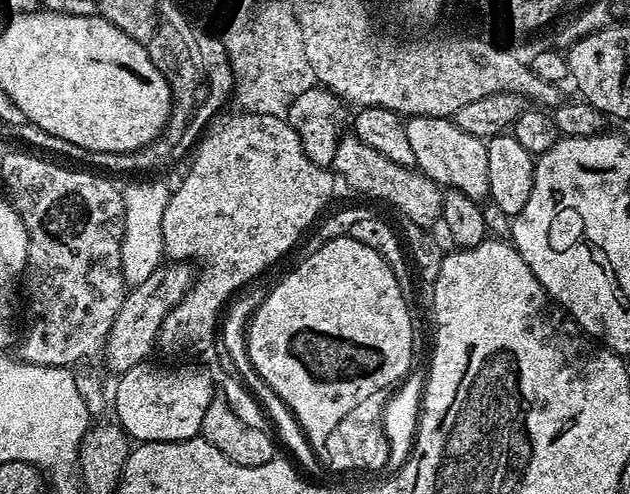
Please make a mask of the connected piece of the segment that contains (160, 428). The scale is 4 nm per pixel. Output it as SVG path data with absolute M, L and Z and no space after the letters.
M145 361L117 379L116 389L112 391L112 409L125 434L138 443L179 443L195 438L203 414L216 395L211 373L200 367L166 367Z

